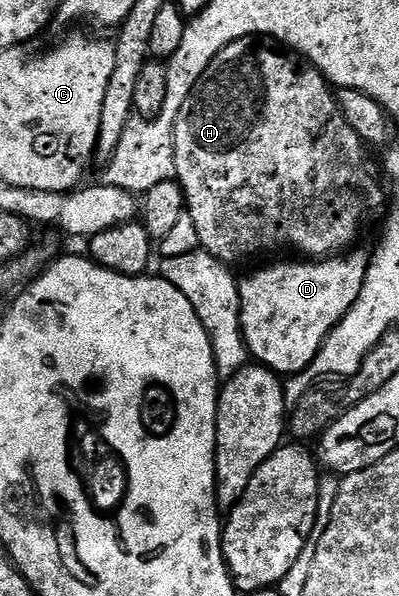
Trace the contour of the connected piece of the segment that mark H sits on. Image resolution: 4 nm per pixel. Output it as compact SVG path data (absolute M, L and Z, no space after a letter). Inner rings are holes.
M251 37L237 39L228 44L214 58L212 65L203 73L202 80L194 87L191 95L179 109L174 127L174 157L177 182L182 184L186 194L188 218L195 222L199 233L201 250L221 260L226 265L238 263L241 259L254 259L265 251L278 251L281 247L291 247L302 257L330 257L335 253L346 253L355 246L354 238L366 219L366 207L374 207L382 199L382 187L374 176L374 167L366 160L367 144L346 120L346 114L338 103L335 88L313 63L301 55L287 49L277 39Z

